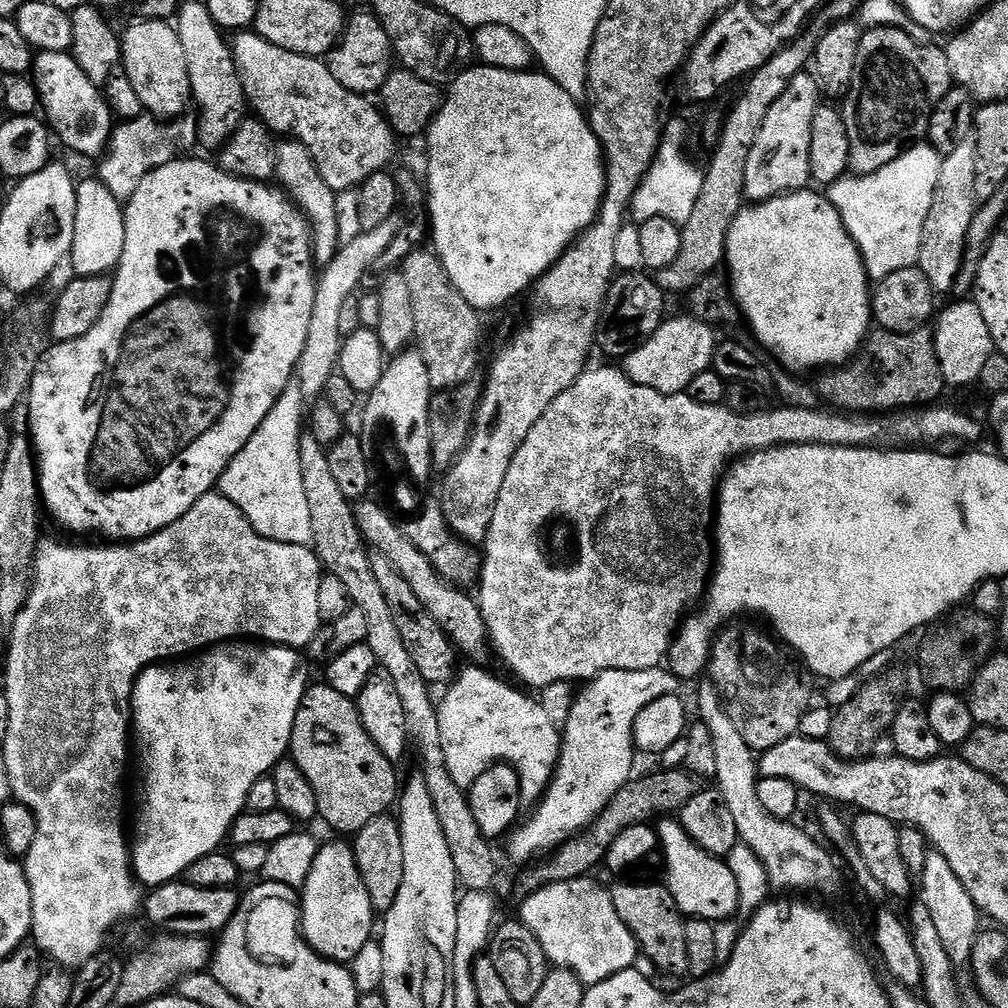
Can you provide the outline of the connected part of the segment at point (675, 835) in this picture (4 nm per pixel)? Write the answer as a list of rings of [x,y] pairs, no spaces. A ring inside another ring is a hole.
[[[676,818],[659,821],[658,844],[662,852],[664,848],[664,864],[668,867],[666,886],[685,917],[719,922],[733,919],[739,913],[738,881],[730,874],[727,859],[709,856],[706,850],[692,843],[690,834],[686,834]]]

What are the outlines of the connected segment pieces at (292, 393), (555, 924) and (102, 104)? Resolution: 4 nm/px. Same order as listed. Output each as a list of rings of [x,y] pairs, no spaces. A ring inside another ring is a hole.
[[[293,382],[282,390],[278,402],[274,402],[274,410],[262,418],[262,426],[254,430],[250,442],[226,466],[218,485],[220,495],[242,510],[262,538],[303,548],[309,547],[314,538],[314,525],[310,522],[310,509],[302,487],[302,462],[298,462],[298,446],[305,424],[306,401],[299,384]]]
[[[592,878],[567,880],[546,886],[537,892],[529,892],[523,897],[524,905],[518,913],[519,919],[542,942],[542,950],[546,954],[549,965],[566,968],[573,972],[585,986],[602,982],[607,976],[618,974],[622,970],[633,967],[638,955],[634,934],[618,918],[618,910],[614,910],[612,893],[607,887],[595,884]]]
[[[68,52],[39,53],[34,60],[34,83],[40,97],[42,112],[45,112],[43,115],[55,139],[57,136],[70,151],[79,150],[80,140],[102,139],[103,141],[105,139],[106,101],[103,91],[94,82],[90,82],[86,74],[82,74],[82,66],[78,66],[78,62],[71,54]]]

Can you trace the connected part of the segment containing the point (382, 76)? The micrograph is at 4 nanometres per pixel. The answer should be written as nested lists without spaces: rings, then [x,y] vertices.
[[[356,10],[347,17],[343,37],[340,43],[328,53],[326,63],[330,74],[334,74],[334,79],[342,82],[346,90],[367,97],[379,93],[388,75],[394,71],[394,53],[390,38],[375,12]]]

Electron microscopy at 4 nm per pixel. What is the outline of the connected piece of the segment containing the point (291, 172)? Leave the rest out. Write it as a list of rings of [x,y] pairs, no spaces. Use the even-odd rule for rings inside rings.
[[[284,138],[276,144],[275,179],[279,187],[287,192],[302,215],[308,219],[308,228],[312,232],[313,261],[320,266],[329,264],[342,247],[338,238],[337,192],[330,190],[330,186],[326,186],[326,178],[318,174],[318,166],[310,150],[306,150],[306,146],[302,146],[300,140]]]

